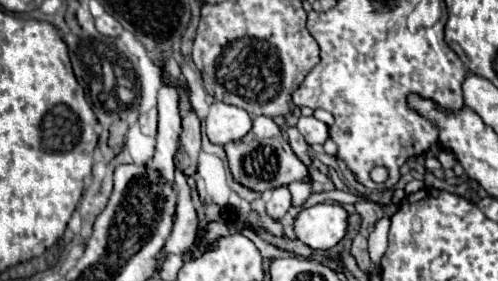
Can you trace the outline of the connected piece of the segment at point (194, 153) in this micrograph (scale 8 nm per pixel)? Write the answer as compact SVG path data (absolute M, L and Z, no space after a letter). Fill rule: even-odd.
M182 87L180 89L180 95L182 95L182 135L180 135L180 151L178 151L178 165L182 169L182 173L186 177L192 177L194 171L196 171L196 165L198 165L198 153L200 153L200 119L196 117L196 113L190 109L188 101L186 101L186 91Z

